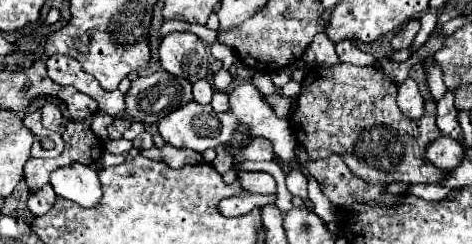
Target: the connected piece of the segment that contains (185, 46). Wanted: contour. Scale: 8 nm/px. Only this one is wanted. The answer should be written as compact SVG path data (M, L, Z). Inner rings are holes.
M191 31L165 35L159 47L159 57L165 71L191 83L203 79L209 69L207 47Z

